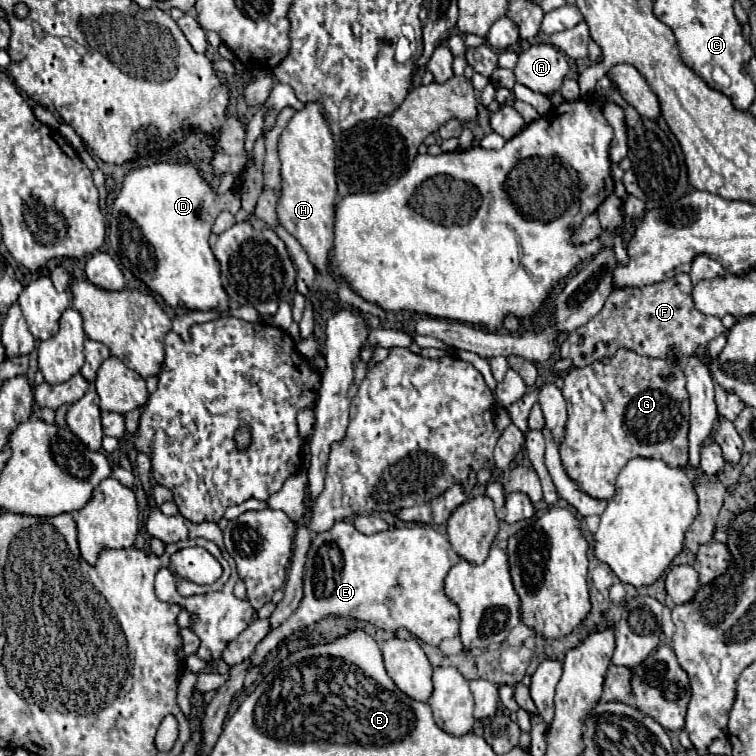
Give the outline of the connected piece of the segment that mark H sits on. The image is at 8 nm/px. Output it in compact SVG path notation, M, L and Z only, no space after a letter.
M317 102L305 104L283 128L279 142L281 162L281 194L277 200L279 224L299 240L309 254L313 266L323 272L327 268L327 254L333 246L333 218L335 218L335 144L333 134L323 118L323 106Z

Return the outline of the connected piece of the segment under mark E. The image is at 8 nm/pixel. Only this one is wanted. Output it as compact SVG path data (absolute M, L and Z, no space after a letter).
M337 520L331 530L313 538L307 554L303 600L287 622L273 628L257 644L249 656L251 668L259 666L283 638L329 614L355 616L381 630L405 628L433 646L439 646L445 638L459 636L459 606L445 594L445 576L459 560L447 536L435 532L431 526L389 528L367 536L351 522Z

